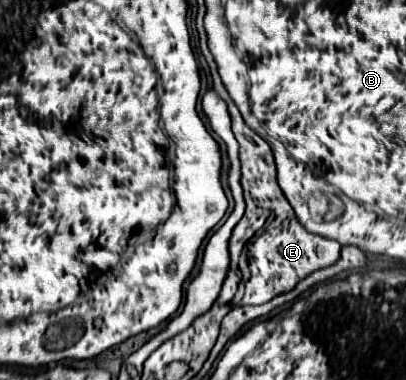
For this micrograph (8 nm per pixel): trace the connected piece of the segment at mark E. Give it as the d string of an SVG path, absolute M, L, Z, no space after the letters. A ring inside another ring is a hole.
M214 71L214 91L228 103L228 111L232 117L232 131L236 141L240 143L240 163L242 163L242 187L244 187L244 197L248 209L266 209L266 229L264 233L252 243L252 253L248 253L250 261L250 279L246 283L246 293L242 303L244 305L260 305L270 301L272 297L290 291L298 281L302 281L308 273L328 267L338 259L340 247L338 241L330 241L326 237L318 237L316 233L308 233L302 229L298 223L292 205L284 197L278 181L276 181L276 165L272 151L268 143L256 135L242 119L238 107L226 93L218 73ZM262 243L272 243L272 245L262 245Z

